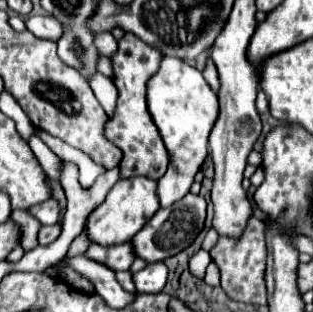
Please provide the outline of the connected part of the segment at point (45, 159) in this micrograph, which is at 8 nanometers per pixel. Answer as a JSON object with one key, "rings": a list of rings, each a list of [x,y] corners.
{"rings":[[[31,135],[29,137],[29,147],[31,151],[37,155],[41,167],[45,169],[47,177],[51,177],[53,181],[61,183],[61,169],[63,169],[63,161],[37,137],[37,135]]]}

